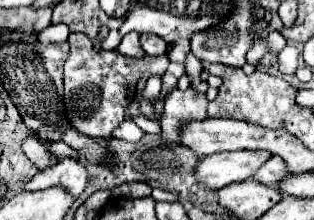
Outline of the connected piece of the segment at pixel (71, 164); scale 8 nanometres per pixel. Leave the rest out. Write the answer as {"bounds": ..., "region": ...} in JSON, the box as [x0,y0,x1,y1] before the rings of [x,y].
{"bounds":[25,158,87,198],"region":[[[63,158],[55,166],[49,166],[37,172],[25,186],[25,192],[47,190],[51,186],[63,186],[73,198],[77,198],[87,184],[87,172],[81,162],[75,158]]]}

